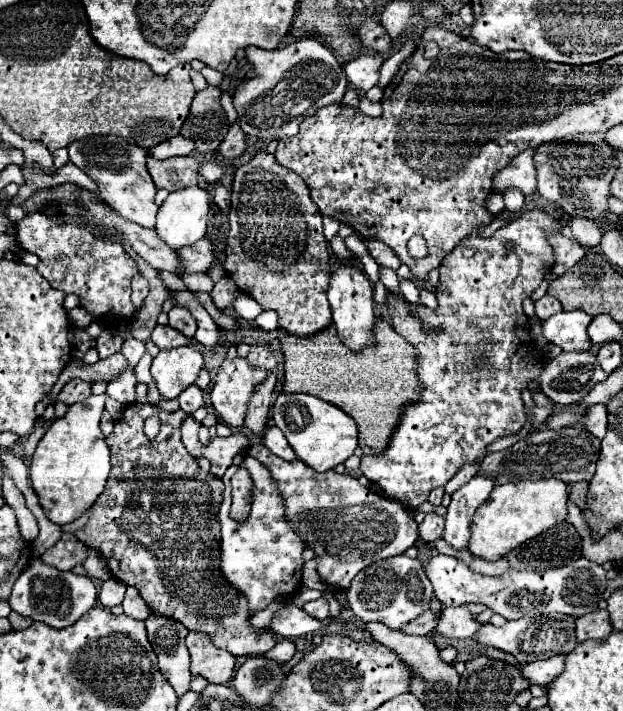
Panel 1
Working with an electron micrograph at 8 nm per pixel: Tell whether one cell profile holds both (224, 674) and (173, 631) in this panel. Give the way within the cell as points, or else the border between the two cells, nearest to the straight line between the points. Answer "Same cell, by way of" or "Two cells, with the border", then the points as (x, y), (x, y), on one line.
Two cells, with the border (189, 631), (189, 634), (186, 636), (185, 643), (188, 647), (191, 656), (190, 670), (192, 671), (193, 675)

